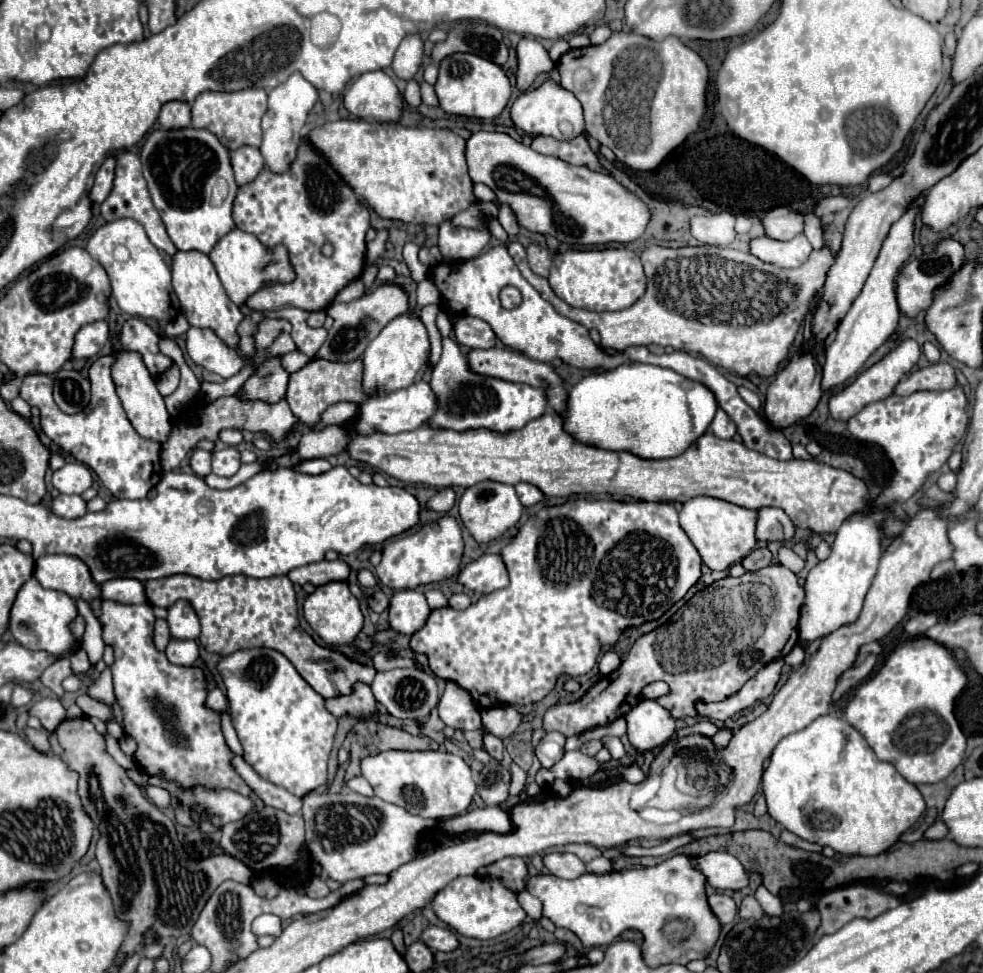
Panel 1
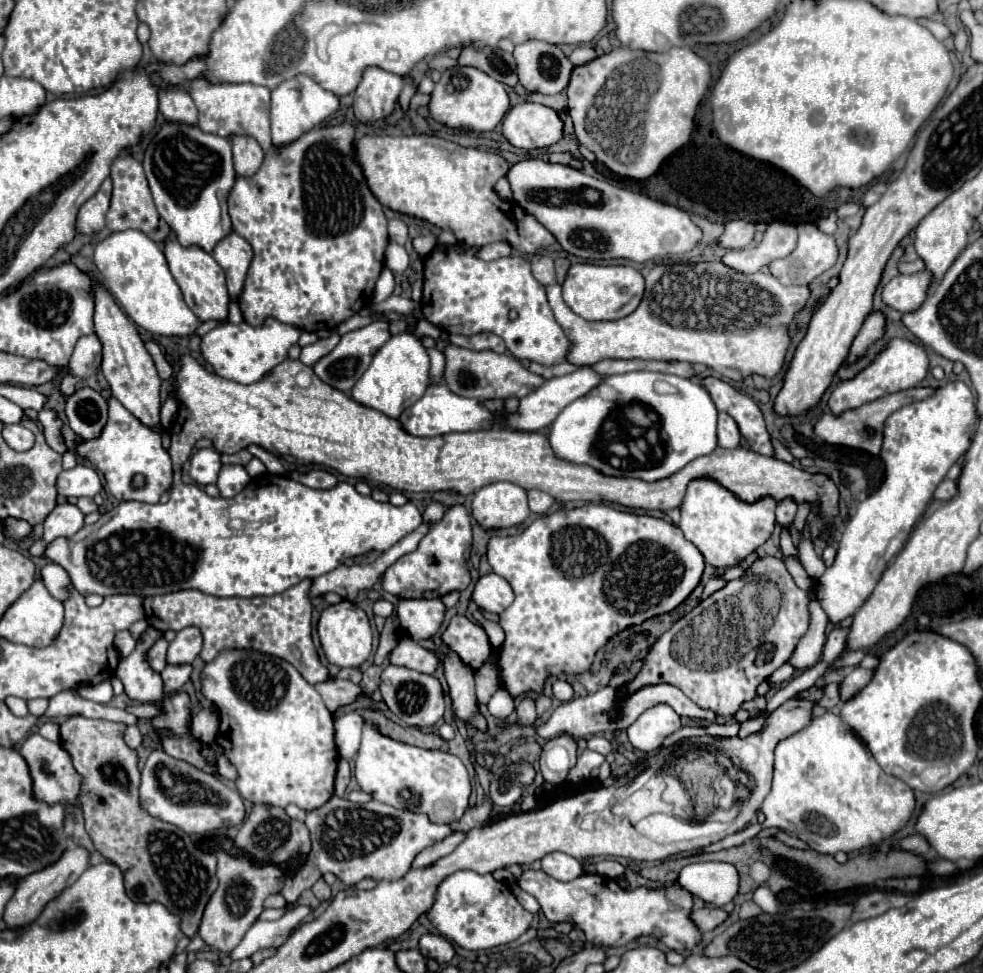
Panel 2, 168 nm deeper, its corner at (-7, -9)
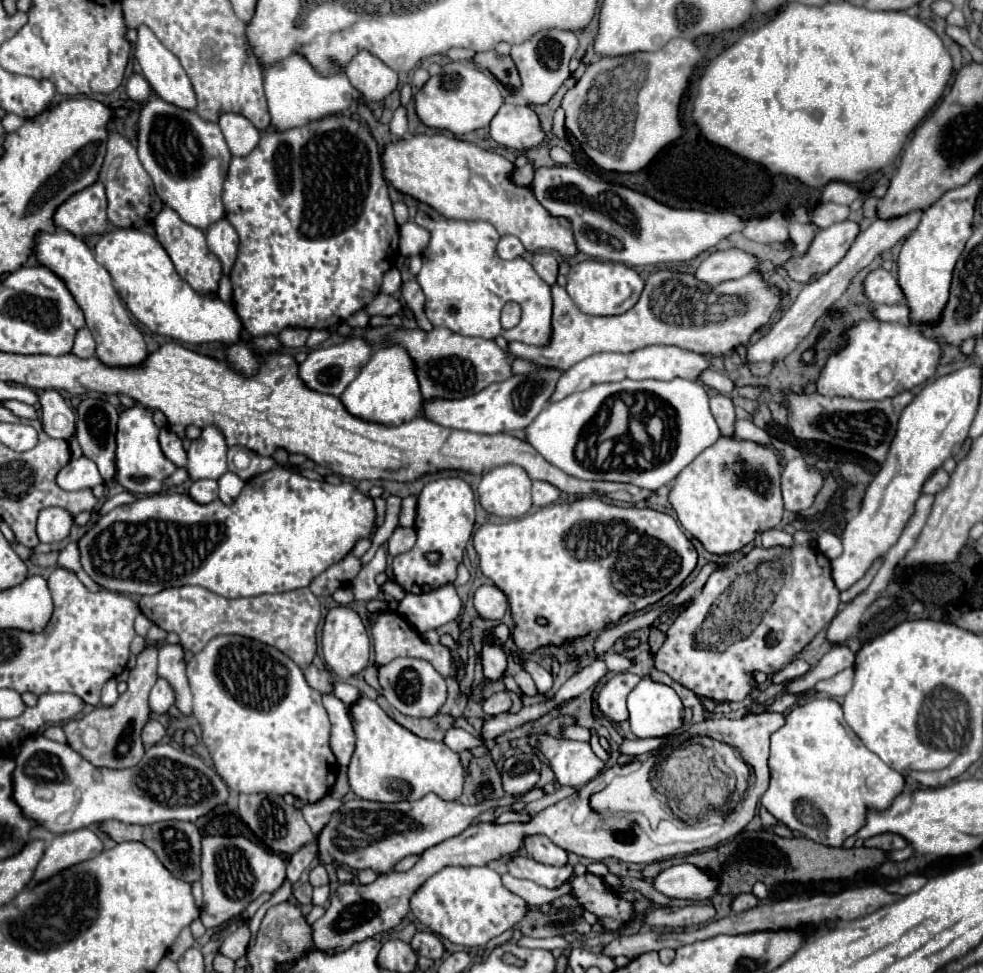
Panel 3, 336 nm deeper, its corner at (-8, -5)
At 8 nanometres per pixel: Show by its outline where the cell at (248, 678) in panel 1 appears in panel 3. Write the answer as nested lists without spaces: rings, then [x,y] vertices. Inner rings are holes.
[[[219,635],[187,661],[187,679],[193,691],[193,715],[201,725],[201,741],[229,789],[237,793],[291,793],[305,803],[317,803],[329,793],[337,771],[329,747],[331,723],[321,705],[321,693],[309,689],[303,671],[285,653],[243,635]]]

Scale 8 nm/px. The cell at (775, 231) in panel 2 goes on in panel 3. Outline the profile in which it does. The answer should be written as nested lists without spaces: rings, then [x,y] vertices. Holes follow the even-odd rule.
[[[727,249],[727,251],[717,251],[709,255],[693,275],[695,279],[711,287],[717,287],[723,281],[739,279],[739,277],[745,277],[747,273],[753,273],[757,263],[759,259],[755,259],[753,255],[741,249]]]

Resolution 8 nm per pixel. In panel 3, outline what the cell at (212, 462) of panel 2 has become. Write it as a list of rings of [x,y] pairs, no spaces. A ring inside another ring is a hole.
[[[207,425],[187,449],[187,471],[193,481],[219,479],[227,471],[227,443],[219,427]]]

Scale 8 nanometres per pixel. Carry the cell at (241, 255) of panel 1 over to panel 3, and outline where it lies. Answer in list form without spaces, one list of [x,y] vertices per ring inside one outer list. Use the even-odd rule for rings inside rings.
[[[219,219],[205,231],[209,249],[219,257],[223,265],[223,273],[229,275],[229,269],[233,267],[233,257],[237,255],[237,231],[233,225],[227,223],[227,219]]]

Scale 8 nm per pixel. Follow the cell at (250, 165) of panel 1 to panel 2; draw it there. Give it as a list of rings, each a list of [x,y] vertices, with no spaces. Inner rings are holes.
[[[236,135],[232,137],[232,155],[234,155],[234,169],[240,177],[252,177],[262,161],[264,161],[264,151],[252,137],[242,137]]]

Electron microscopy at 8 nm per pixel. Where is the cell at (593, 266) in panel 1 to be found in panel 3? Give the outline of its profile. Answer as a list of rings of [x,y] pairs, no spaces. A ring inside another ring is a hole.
[[[581,261],[571,267],[567,277],[569,297],[587,315],[621,315],[639,301],[641,291],[643,291],[643,279],[623,263]]]

